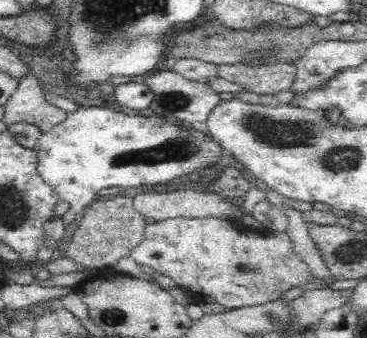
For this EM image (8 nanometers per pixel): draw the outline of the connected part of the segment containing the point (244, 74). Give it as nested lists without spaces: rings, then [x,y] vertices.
[[[272,62],[258,66],[241,63],[216,64],[217,78],[244,86],[244,91],[274,95],[292,88],[297,67],[294,62]]]

